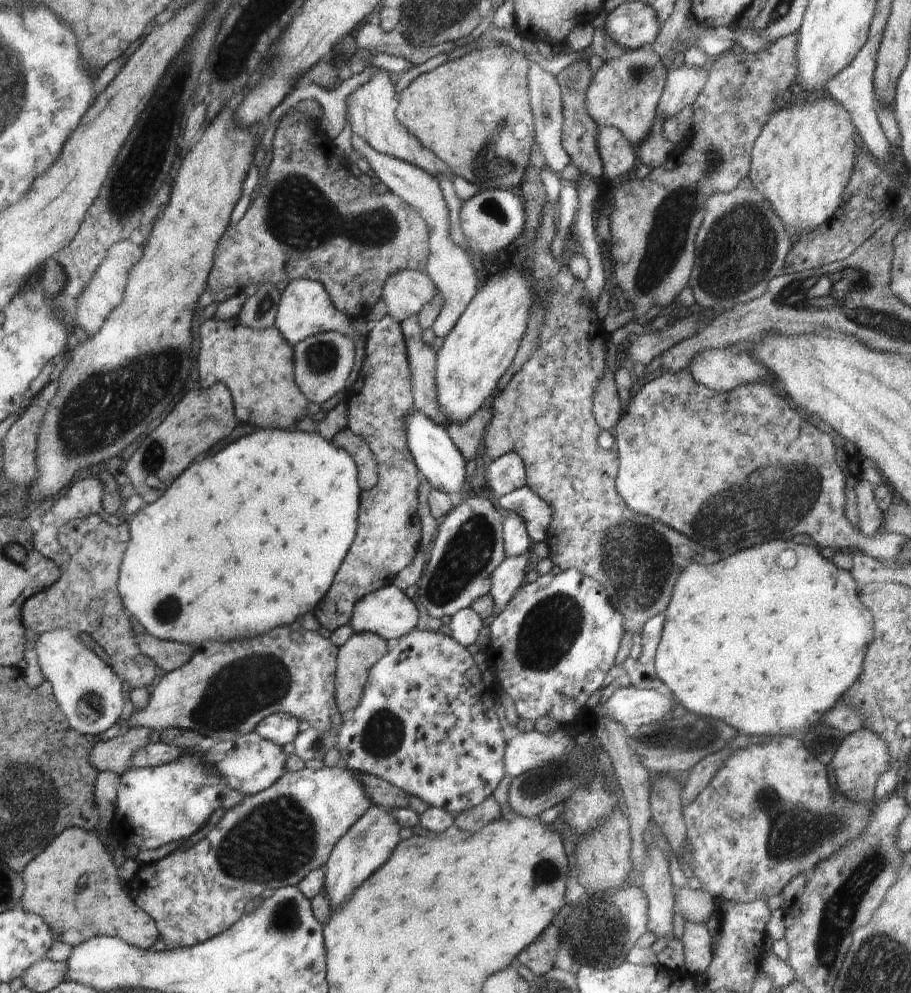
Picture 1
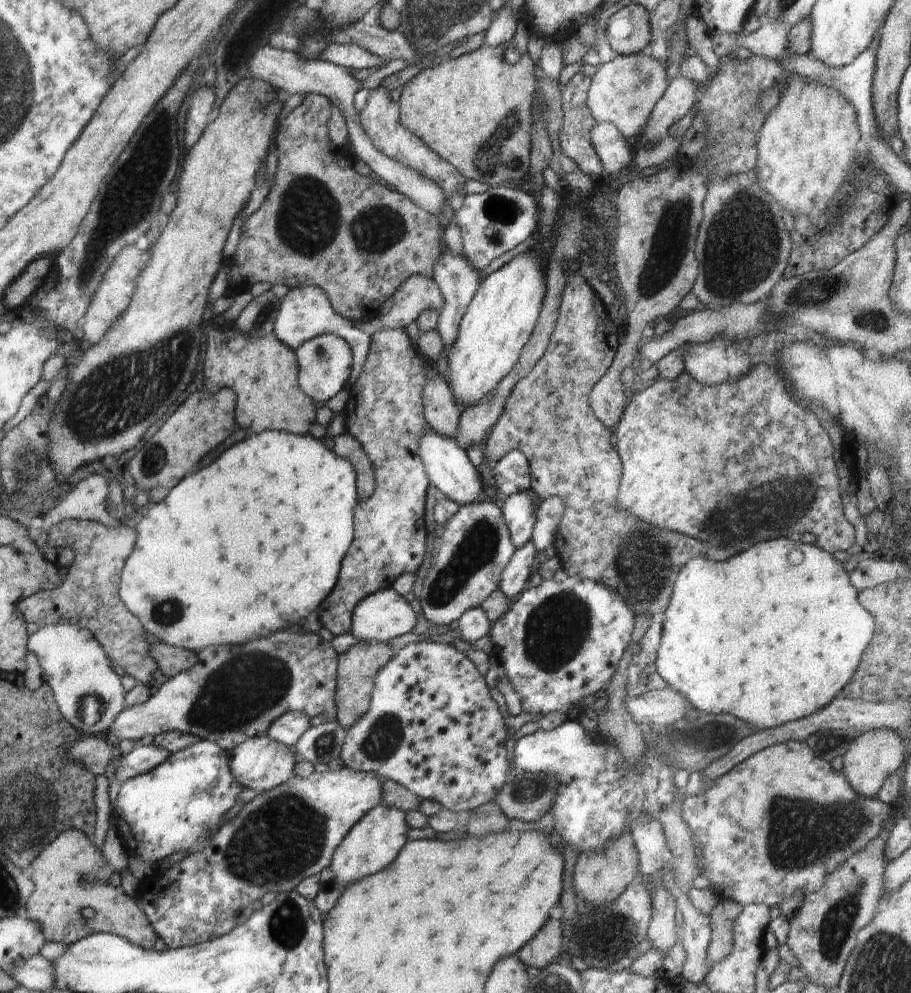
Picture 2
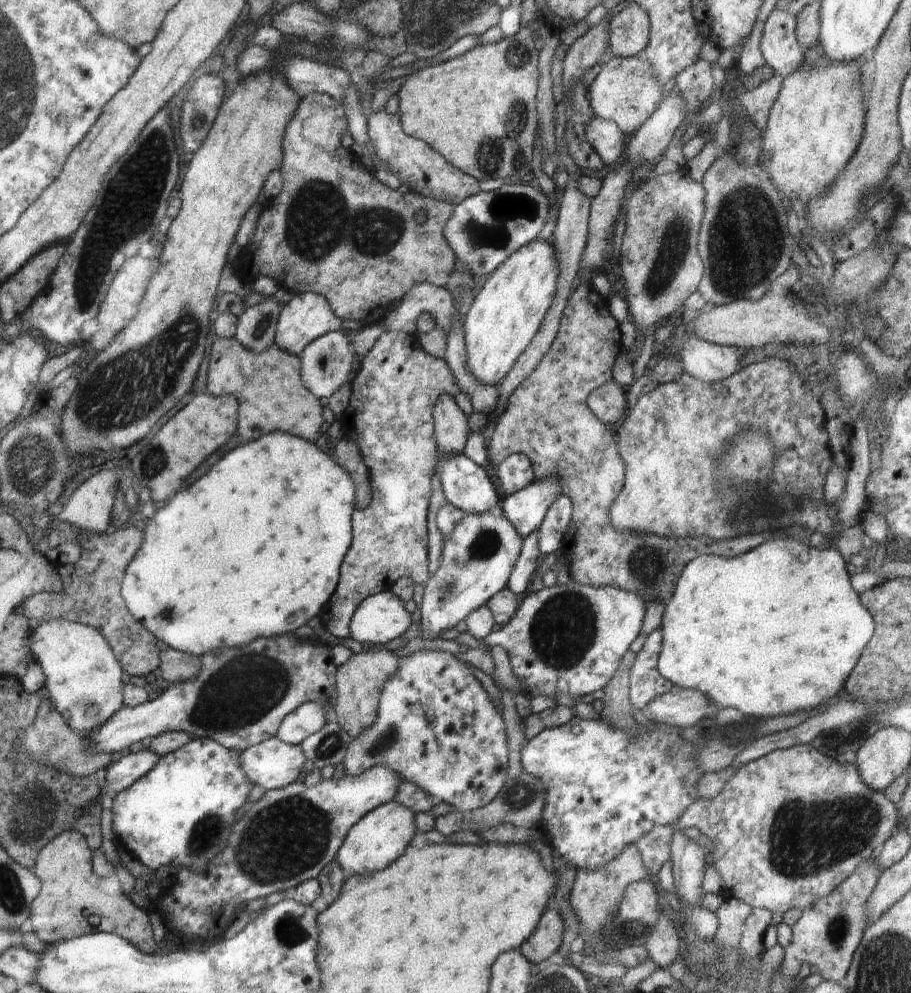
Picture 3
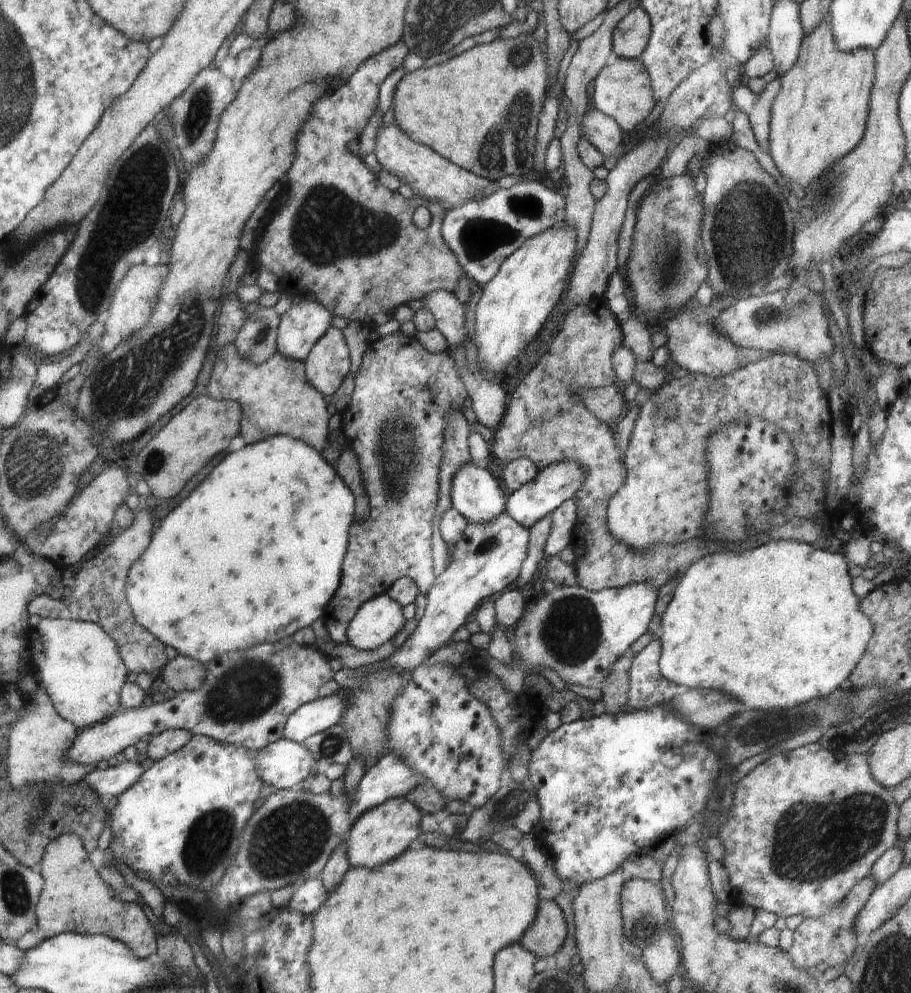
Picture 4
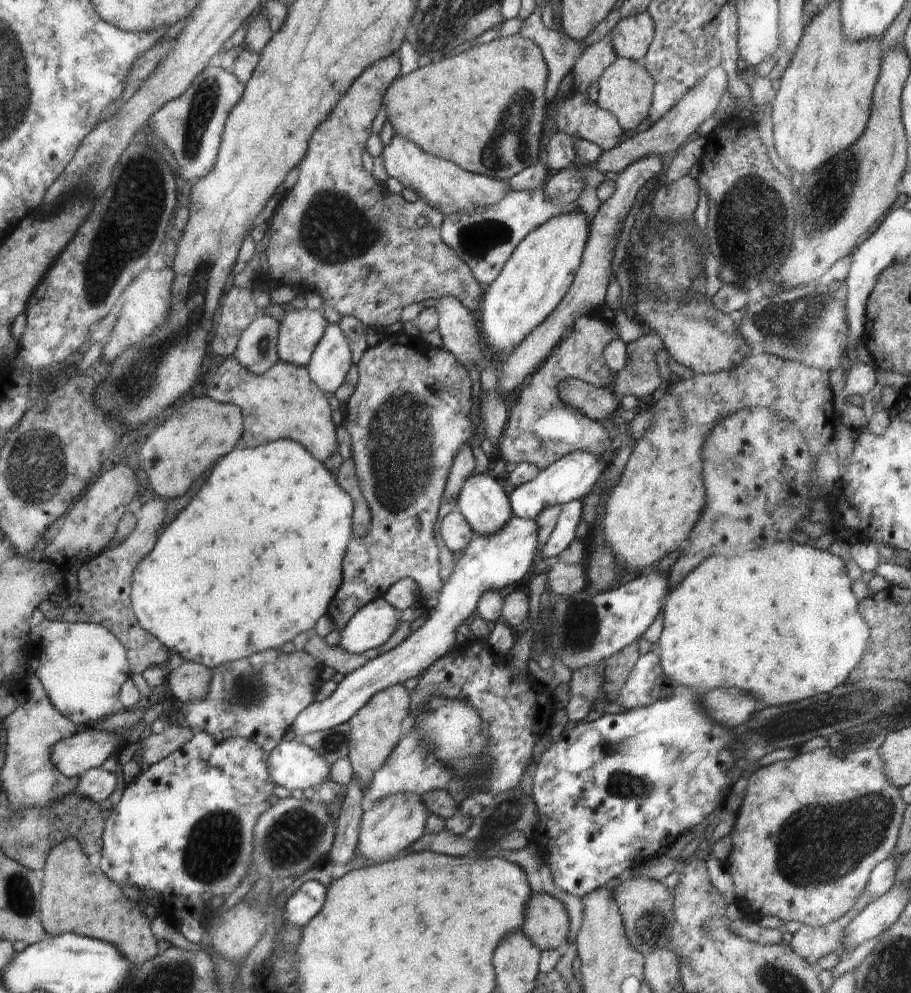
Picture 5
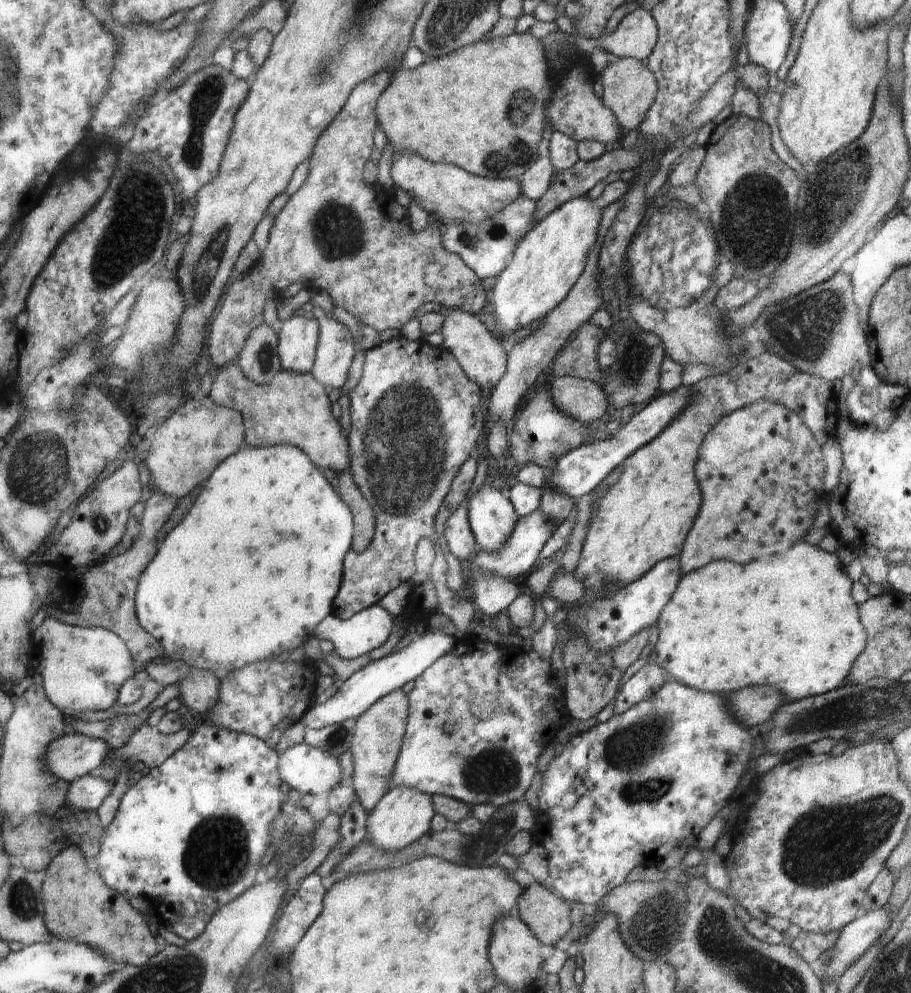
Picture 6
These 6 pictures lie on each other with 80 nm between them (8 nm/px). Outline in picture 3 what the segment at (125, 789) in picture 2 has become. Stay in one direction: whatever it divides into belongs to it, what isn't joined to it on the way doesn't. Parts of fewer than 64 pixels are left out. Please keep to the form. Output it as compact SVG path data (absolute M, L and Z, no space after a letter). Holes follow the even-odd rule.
M193 737L187 745L174 753L161 756L146 776L114 796L113 811L109 815L112 816L117 843L154 872L162 866L172 864L206 876L212 860L227 847L231 828L238 820L236 812L241 812L241 818L246 814L246 810L241 811L240 808L246 804L254 785L244 772L238 751L231 746L225 747L215 739Z

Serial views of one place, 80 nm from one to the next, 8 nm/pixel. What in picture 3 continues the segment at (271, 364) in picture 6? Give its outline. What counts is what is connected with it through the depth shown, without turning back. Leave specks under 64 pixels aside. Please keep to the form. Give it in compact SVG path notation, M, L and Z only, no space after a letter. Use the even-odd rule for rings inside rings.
M272 298L248 307L246 312L238 317L236 340L256 353L268 350L275 342L275 330L278 328L281 312L281 304Z

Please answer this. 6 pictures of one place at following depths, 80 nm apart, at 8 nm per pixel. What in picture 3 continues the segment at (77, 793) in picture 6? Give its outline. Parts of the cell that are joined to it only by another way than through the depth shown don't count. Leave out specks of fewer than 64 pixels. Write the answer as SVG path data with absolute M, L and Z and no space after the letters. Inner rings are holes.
M150 749L138 753L124 752L120 760L111 762L106 771L106 794L117 795L135 784L154 768L159 756Z

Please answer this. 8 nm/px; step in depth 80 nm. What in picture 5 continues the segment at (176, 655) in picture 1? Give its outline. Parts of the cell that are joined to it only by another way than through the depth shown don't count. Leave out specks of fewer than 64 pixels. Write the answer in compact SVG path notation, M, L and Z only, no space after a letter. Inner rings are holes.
M184 661L167 676L177 703L193 703L206 698L213 674L202 663Z

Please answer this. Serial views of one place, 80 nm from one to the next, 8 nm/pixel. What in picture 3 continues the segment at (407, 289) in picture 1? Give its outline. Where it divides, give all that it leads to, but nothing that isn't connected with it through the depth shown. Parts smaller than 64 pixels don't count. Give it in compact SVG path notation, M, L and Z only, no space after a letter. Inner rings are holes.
M422 283L412 287L400 300L400 306L378 320L377 324L385 330L416 334L415 324L422 313L430 313L445 333L453 330L457 300L448 288Z

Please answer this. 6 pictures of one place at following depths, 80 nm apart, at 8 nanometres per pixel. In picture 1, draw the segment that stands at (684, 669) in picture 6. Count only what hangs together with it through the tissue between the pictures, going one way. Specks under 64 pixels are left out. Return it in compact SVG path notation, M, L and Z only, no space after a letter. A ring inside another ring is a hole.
M774 540L768 544L754 546L750 550L740 550L738 554L726 560L720 560L712 566L702 566L692 562L686 570L682 571L665 611L660 643L654 656L655 672L657 678L670 689L672 698L684 709L700 717L712 718L723 722L726 726L732 726L732 730L736 730L738 735L764 738L797 735L801 737L822 722L824 714L828 714L828 710L832 710L836 704L842 702L842 694L846 694L846 690L852 684L856 684L862 672L864 652L867 652L866 648L870 640L873 640L872 636L874 636L874 620L872 620L872 614L859 600L858 587L856 580L852 578L851 570L841 570L838 566L834 566L831 560L823 558L816 547L794 544L786 540ZM786 548L792 548L794 552L798 552L798 564L790 570L784 570L776 562L778 554L784 552Z

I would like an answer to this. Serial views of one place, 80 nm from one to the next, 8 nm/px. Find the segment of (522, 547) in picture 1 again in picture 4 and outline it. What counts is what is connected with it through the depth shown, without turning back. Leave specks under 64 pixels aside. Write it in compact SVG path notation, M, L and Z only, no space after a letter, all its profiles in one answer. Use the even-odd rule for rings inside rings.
M560 461L544 467L534 480L523 484L505 502L505 512L522 526L531 528L540 518L556 510L563 502L572 499L587 479L587 470L578 461Z

